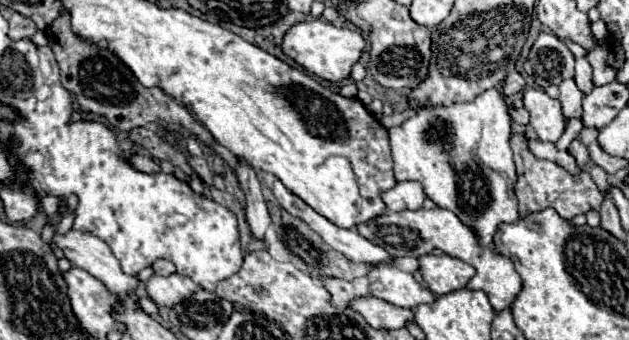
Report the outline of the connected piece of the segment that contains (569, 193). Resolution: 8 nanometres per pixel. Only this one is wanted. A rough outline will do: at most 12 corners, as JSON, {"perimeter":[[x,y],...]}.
{"perimeter":[[512,134],[522,216],[554,208],[564,220],[600,210],[588,172],[538,160]]}

